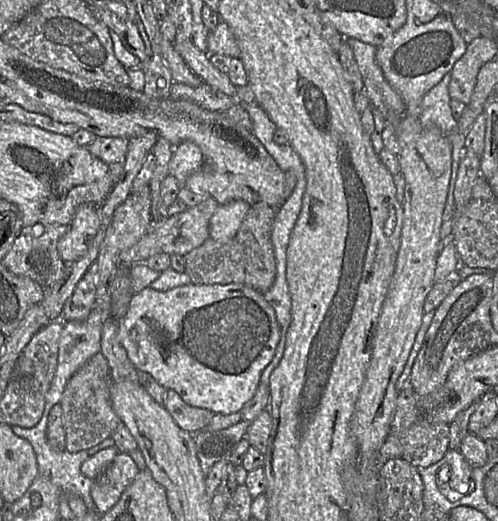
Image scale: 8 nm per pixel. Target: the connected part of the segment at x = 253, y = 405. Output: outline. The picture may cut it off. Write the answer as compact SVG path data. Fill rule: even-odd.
M282 335L273 360L261 374L260 382L254 396L238 411L238 415L241 415L244 421L248 423L252 422L261 412L268 408L269 388L267 382L269 382L269 376L281 360L284 350L284 342L284 335Z

